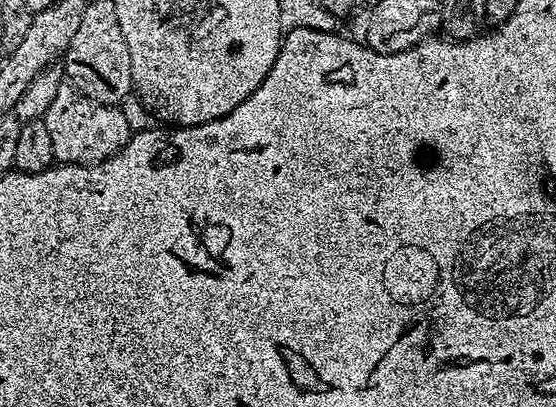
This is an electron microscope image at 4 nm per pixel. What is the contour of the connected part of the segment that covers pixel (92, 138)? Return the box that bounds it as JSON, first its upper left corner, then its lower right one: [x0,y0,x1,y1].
[43,82,131,164]

